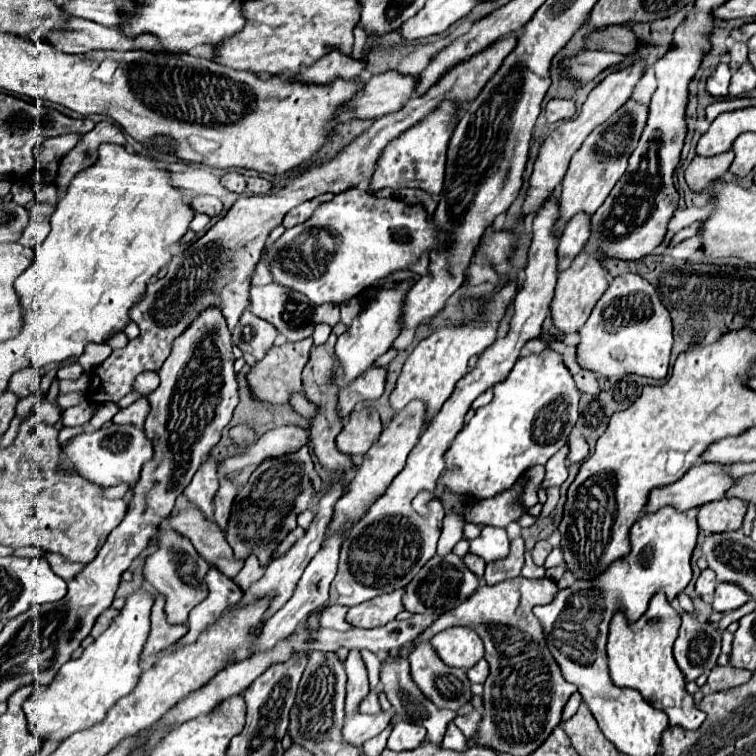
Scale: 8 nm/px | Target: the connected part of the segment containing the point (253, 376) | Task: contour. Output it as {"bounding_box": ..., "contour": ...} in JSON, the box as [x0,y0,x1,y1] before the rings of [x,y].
{"bounding_box":[247,337,313,404],"contour":[[[308,337],[299,342],[285,342],[281,346],[273,346],[261,360],[255,362],[255,366],[247,372],[247,382],[251,388],[251,394],[259,402],[267,404],[287,404],[289,398],[301,390],[301,372],[305,364],[309,362],[309,350],[313,346],[313,338]]]}

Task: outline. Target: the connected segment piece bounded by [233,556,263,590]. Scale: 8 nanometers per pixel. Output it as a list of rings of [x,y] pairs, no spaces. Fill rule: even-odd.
[[[249,556],[247,560],[245,560],[243,568],[241,568],[241,572],[233,578],[243,590],[247,590],[253,582],[257,582],[259,578],[263,576],[263,568],[259,566],[259,560],[255,558],[255,556]]]

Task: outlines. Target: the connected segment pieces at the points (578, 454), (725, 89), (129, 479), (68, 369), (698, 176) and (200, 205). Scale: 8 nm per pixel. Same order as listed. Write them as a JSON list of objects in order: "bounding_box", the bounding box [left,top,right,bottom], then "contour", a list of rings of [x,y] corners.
[{"bounding_box":[569,432,589,464],"contour":[[[571,432],[569,434],[569,464],[575,464],[575,462],[583,462],[589,454],[589,446],[585,442],[585,438],[579,434],[579,432]]]},{"bounding_box":[707,64,731,96],"contour":[[[719,64],[713,76],[707,80],[707,92],[711,96],[727,96],[729,94],[729,82],[731,82],[731,68],[727,64]]]},{"bounding_box":[63,424,153,486],"contour":[[[109,424],[107,428],[103,426],[95,432],[75,436],[69,444],[63,444],[63,454],[63,468],[73,468],[99,486],[117,486],[123,482],[135,486],[135,482],[139,482],[139,470],[153,458],[153,448],[141,428],[131,424]]]},{"bounding_box":[57,362,83,380],"contour":[[[75,362],[75,364],[71,364],[71,366],[65,366],[65,368],[59,368],[59,372],[57,372],[57,378],[69,378],[69,380],[77,380],[77,378],[81,378],[81,374],[83,374],[83,368]]]},{"bounding_box":[685,150,733,192],"contour":[[[733,150],[721,152],[717,156],[695,156],[689,168],[685,170],[685,180],[693,192],[701,192],[717,182],[731,166]]]},{"bounding_box":[189,196,223,216],"contour":[[[195,196],[189,204],[195,212],[205,212],[209,216],[219,216],[223,212],[223,202],[217,196]]]}]

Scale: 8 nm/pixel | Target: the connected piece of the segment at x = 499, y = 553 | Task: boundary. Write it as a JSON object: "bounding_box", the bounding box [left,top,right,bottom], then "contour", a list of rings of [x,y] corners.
{"bounding_box":[471,526,511,562],"contour":[[[483,526],[481,534],[471,540],[471,552],[481,556],[485,562],[495,562],[499,558],[505,558],[509,554],[511,542],[505,532],[505,528],[497,526]]]}

